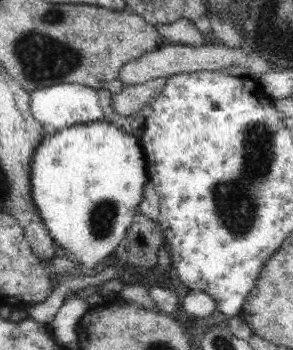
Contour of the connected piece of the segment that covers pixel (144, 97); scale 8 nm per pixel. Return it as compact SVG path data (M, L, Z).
M167 79L153 80L135 87L125 87L110 96L113 113L119 117L129 117L138 112L151 115L150 102L163 90Z

